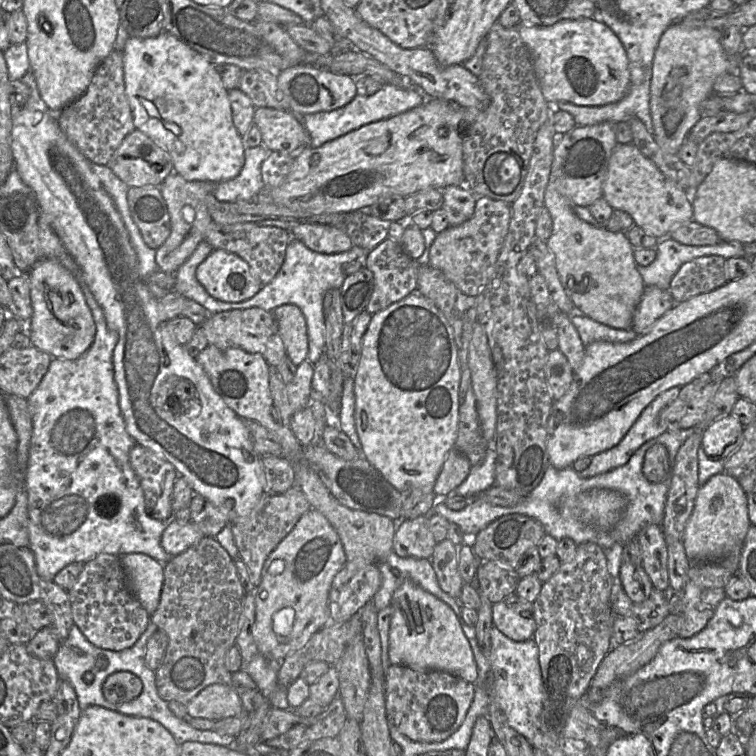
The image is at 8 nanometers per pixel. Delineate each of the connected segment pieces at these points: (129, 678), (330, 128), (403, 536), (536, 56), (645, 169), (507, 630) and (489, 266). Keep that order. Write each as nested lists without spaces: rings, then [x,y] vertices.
[[[119,671],[111,674],[105,680],[102,692],[107,701],[112,704],[129,702],[142,691],[142,681],[129,671]]]
[[[384,83],[372,95],[366,95],[360,92],[359,89],[359,93],[346,105],[330,111],[307,114],[303,117],[303,125],[309,136],[309,146],[313,148],[319,147],[363,125],[401,114],[420,106],[425,102],[426,98],[416,87],[401,88],[389,83]]]
[[[428,517],[400,520],[393,540],[393,551],[400,557],[431,559],[437,545],[428,526]]]
[[[598,17],[562,20],[548,27],[527,26],[520,22],[518,31],[531,55],[543,97],[550,105],[570,102],[579,106],[603,106],[623,99],[630,86],[629,61],[617,35]]]
[[[618,143],[613,149],[603,184],[603,197],[614,210],[631,215],[635,225],[659,240],[673,228],[693,219],[692,197],[668,179],[633,144]]]
[[[513,593],[492,607],[493,624],[513,641],[532,639],[536,630],[533,602]]]
[[[487,196],[477,197],[473,216],[458,226],[448,226],[439,232],[429,251],[429,265],[439,269],[461,292],[476,297],[486,285],[503,247],[511,220],[510,204]]]

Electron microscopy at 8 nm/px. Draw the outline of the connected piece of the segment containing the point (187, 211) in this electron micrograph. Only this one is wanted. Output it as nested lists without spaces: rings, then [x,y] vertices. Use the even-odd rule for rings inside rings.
[[[175,172],[162,182],[160,191],[170,216],[171,232],[163,245],[156,250],[158,270],[175,274],[200,242],[204,241],[206,230],[212,222],[206,206],[206,197],[213,193],[215,186],[216,184],[207,181],[187,181]]]

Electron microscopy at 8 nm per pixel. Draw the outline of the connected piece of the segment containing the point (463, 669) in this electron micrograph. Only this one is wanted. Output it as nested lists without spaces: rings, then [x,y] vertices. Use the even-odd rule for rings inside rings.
[[[411,580],[404,581],[395,590],[392,597],[391,606],[394,609],[394,613],[390,621],[388,656],[389,656],[389,661],[392,665],[406,665],[418,671],[426,671],[426,670],[445,671],[445,672],[454,674],[467,682],[470,682],[470,683],[476,682],[477,677],[478,677],[478,668],[477,668],[477,664],[474,658],[472,648],[470,646],[470,643],[467,637],[465,636],[463,632],[463,629],[461,627],[461,624],[459,622],[457,615],[454,613],[454,611],[451,609],[450,606],[448,606],[445,602],[443,602],[442,600],[440,600],[433,594],[425,591],[423,588],[421,588],[419,585],[417,585]]]

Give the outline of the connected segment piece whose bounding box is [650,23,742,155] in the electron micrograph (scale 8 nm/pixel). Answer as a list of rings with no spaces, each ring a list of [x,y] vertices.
[[[672,24],[663,33],[653,59],[650,85],[650,113],[653,136],[660,148],[678,155],[689,132],[702,118],[700,103],[713,95],[713,84],[723,73],[738,73],[742,56],[728,56],[721,43],[721,30],[703,27],[687,29]]]

